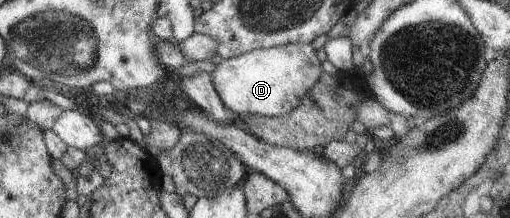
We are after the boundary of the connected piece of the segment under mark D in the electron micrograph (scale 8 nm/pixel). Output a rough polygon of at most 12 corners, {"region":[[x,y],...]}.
{"region":[[310,44],[252,49],[210,72],[234,114],[293,110],[322,73]]}

